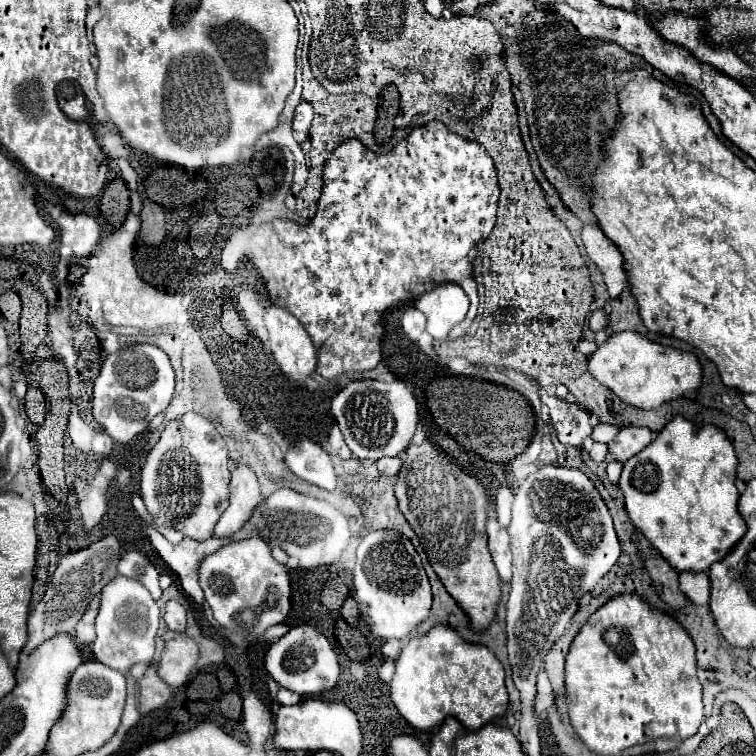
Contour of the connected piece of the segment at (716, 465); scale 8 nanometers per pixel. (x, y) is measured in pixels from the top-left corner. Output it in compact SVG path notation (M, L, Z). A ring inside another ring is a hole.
M675 416L671 422L667 422L645 450L623 464L619 488L625 496L627 516L677 572L709 570L709 566L713 562L719 562L745 534L745 522L737 512L737 464L737 452L721 428L713 424L693 424L683 416ZM695 512L703 512L707 520L695 524Z

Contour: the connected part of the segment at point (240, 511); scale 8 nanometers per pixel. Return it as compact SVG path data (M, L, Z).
M251 468L231 470L231 498L229 508L223 512L215 526L215 536L233 536L249 518L251 510L261 502L257 476Z

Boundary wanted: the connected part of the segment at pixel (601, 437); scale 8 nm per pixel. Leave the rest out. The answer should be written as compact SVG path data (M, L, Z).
M595 424L593 426L593 432L591 432L591 438L595 442L609 442L615 434L617 434L617 426L611 426L611 424Z

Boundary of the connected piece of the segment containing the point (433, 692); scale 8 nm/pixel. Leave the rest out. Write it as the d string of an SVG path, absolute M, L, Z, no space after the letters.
M437 624L403 648L391 680L391 698L401 716L419 730L441 726L445 716L455 716L468 730L477 730L505 714L509 696L503 678L503 666L487 646L465 642L453 628Z

